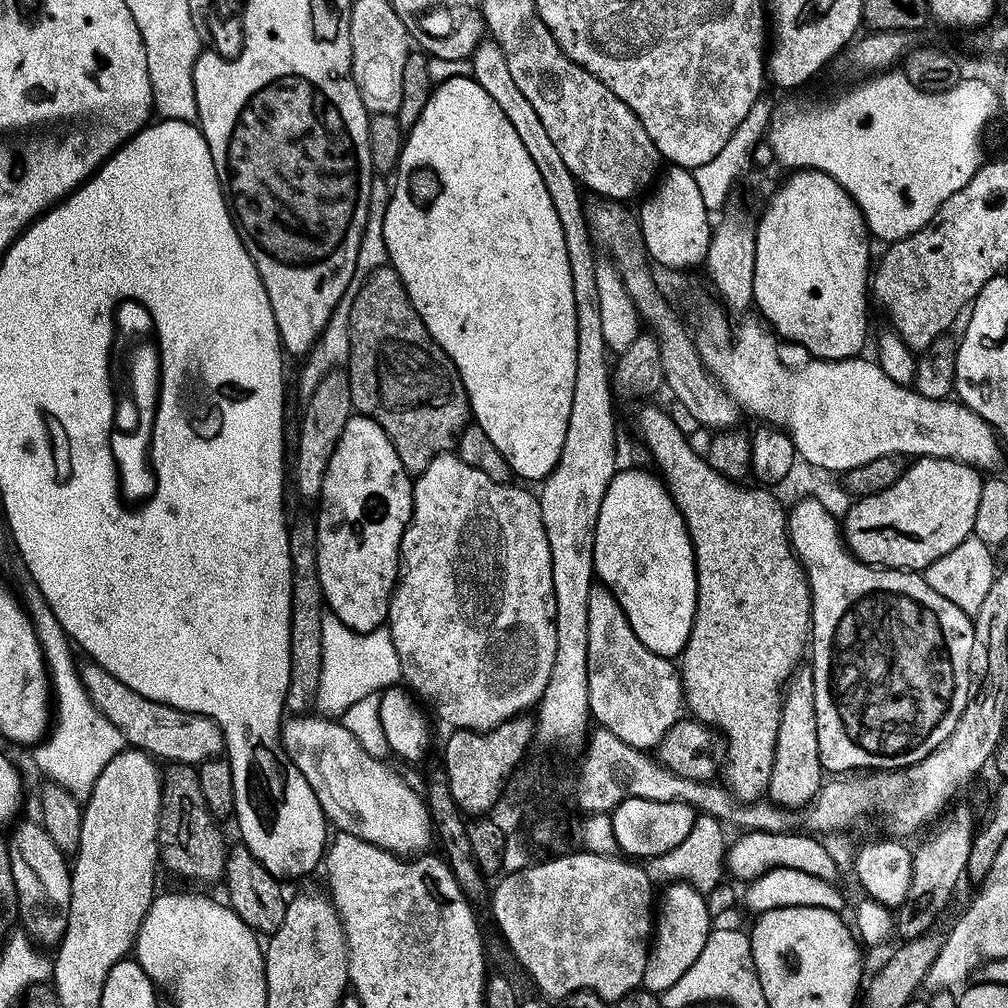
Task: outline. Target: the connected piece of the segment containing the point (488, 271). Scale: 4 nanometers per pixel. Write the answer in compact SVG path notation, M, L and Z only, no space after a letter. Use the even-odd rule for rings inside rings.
M455 76L433 87L432 96L426 102L426 110L422 110L418 122L407 129L394 179L396 182L394 180L391 185L384 224L387 263L396 271L398 278L402 278L402 286L432 336L432 343L454 362L466 386L468 407L475 424L482 426L490 442L502 450L502 458L506 458L517 477L543 481L545 476L552 473L562 454L562 442L566 438L566 426L570 422L570 402L574 398L574 374L578 358L578 322L570 258L566 252L566 234L562 232L558 210L550 200L550 190L546 190L546 182L542 180L534 158L530 158L526 146L522 144L522 138L518 138L518 130L510 126L510 118L498 110L498 102L494 102L494 98L490 98L490 94L486 94L483 86L471 76Z

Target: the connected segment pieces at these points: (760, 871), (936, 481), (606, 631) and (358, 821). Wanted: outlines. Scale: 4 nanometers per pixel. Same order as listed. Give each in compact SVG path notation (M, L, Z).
M745 831L740 838L727 847L725 854L725 867L734 876L735 881L751 882L773 868L788 867L816 875L829 882L837 881L838 864L829 850L813 835L796 834L790 831L766 832Z
M922 456L913 459L905 467L904 473L898 478L898 482L894 482L894 486L886 486L886 490L882 490L878 494L859 497L853 503L856 505L844 516L844 533L842 533L842 539L847 544L849 552L864 564L870 564L878 568L925 570L936 559L942 558L944 554L948 554L950 550L954 550L968 536L973 535L972 527L974 526L974 517L978 514L978 501L982 499L982 486L984 482L985 477L982 475L981 469L973 468L970 464L963 464L957 460L947 460L946 458L934 458L933 456Z
M599 582L593 583L590 590L588 710L591 719L599 727L610 730L614 738L622 738L622 742L645 750L655 749L670 730L670 726L674 726L674 722L682 716L682 689L677 665L669 657L654 654L646 650L642 642L638 642L638 634L630 630L630 622L622 606L614 598L612 591Z
M319 714L293 715L288 719L283 721L280 743L288 759L296 763L298 770L302 770L302 778L310 782L310 790L314 790L324 811L324 818L333 829L348 832L351 836L397 854L420 854L431 849L428 847L432 842L434 844L432 815L428 813L428 805L421 793L419 796L394 769L387 768L381 757L368 753L340 722L333 722Z

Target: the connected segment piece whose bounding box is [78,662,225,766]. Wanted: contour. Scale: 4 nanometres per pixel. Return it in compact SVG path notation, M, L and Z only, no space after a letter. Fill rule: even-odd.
M91 662L79 665L80 680L84 689L90 694L94 706L123 734L125 741L134 748L140 749L157 759L171 763L199 766L204 761L219 757L224 747L224 735L221 728L208 716L196 712L180 711L174 706L142 698L126 682L118 682L114 674L102 670L102 666Z

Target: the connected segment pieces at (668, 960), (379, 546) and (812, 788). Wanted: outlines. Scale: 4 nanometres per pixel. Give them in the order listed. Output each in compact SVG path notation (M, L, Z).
M683 881L670 884L663 892L662 904L654 918L653 942L649 949L642 986L657 994L675 984L682 974L694 964L706 944L712 929L712 913L708 909L707 897L691 884Z
M349 416L322 478L318 497L320 509L314 513L314 521L318 578L327 611L355 632L372 632L387 621L388 604L392 601L392 590L400 570L400 543L412 517L413 483L413 477L402 466L402 458L398 458L398 450L394 450L386 430L369 416Z
M801 666L793 672L784 689L782 718L778 724L778 742L774 746L774 766L766 796L771 803L779 805L781 809L802 808L804 810L815 800L825 780L826 773L820 765L818 754L818 718L814 712L814 674L811 667Z

